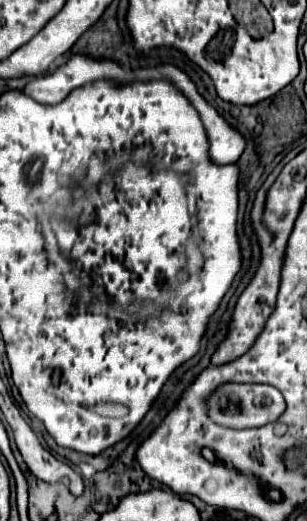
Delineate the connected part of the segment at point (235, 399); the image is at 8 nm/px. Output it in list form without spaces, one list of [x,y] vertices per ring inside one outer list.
[[[221,385],[217,391],[211,393],[207,399],[209,415],[215,423],[233,429],[247,429],[247,427],[261,427],[275,419],[279,419],[285,411],[283,395],[271,385]]]

